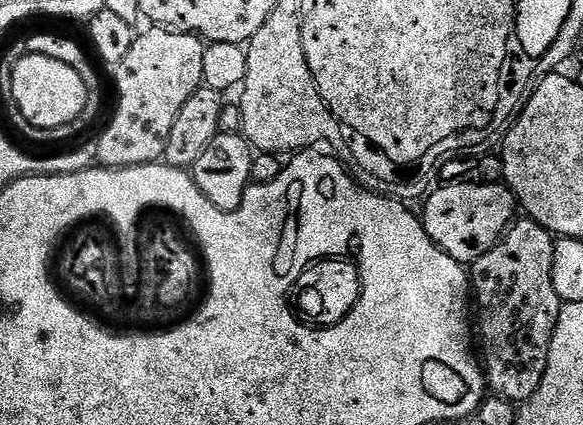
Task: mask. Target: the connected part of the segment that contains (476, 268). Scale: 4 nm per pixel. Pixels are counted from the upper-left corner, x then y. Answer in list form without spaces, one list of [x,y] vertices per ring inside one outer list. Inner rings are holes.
[[[517,219],[501,234],[500,241],[471,266],[471,297],[475,302],[475,313],[477,309],[475,333],[477,329],[477,337],[481,340],[479,361],[483,366],[485,383],[492,396],[510,403],[529,401],[531,395],[539,391],[539,383],[543,383],[551,339],[563,304],[551,283],[554,244],[554,234],[547,232],[539,223]]]

